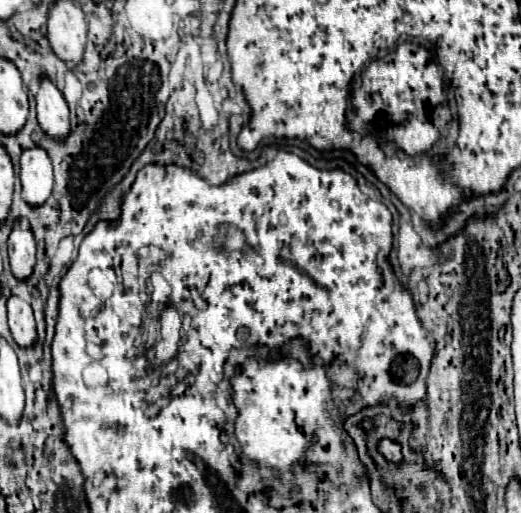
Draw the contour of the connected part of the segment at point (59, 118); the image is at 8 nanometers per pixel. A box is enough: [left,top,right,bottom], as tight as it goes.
[37,78,71,140]

